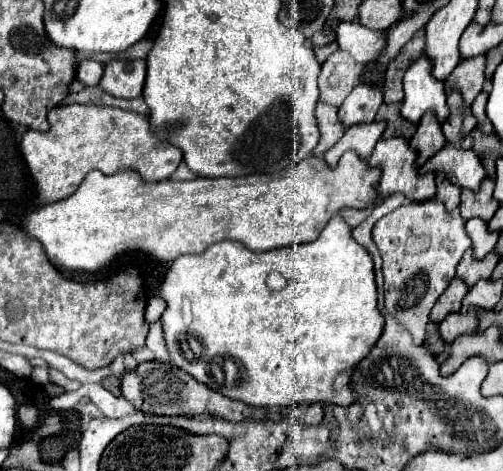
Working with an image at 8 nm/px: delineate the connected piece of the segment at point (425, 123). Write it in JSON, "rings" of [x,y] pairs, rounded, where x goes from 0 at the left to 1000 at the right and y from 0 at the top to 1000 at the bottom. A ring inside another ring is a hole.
{"rings":[[[845,240],[837,248],[837,261],[829,265],[829,282],[813,299],[817,316],[829,325],[825,355],[833,359],[849,338],[869,329],[885,312],[885,291],[877,287],[877,265],[869,261],[861,240]]]}

